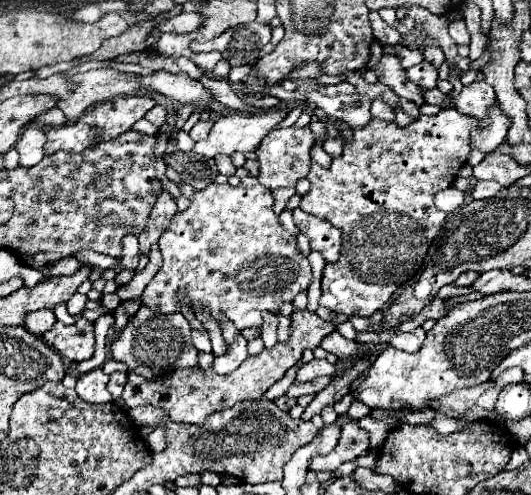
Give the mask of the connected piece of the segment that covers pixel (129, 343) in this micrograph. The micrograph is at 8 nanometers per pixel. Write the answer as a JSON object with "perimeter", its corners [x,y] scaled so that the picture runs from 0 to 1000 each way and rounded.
{"perimeter":[[[264,620],[264,628],[237,657],[237,665],[226,677],[218,677],[211,693],[211,717],[218,729],[237,733],[249,754],[260,754],[279,766],[298,762],[309,749],[373,737],[373,709],[362,697],[354,648],[339,632],[309,636],[279,620]]]}

